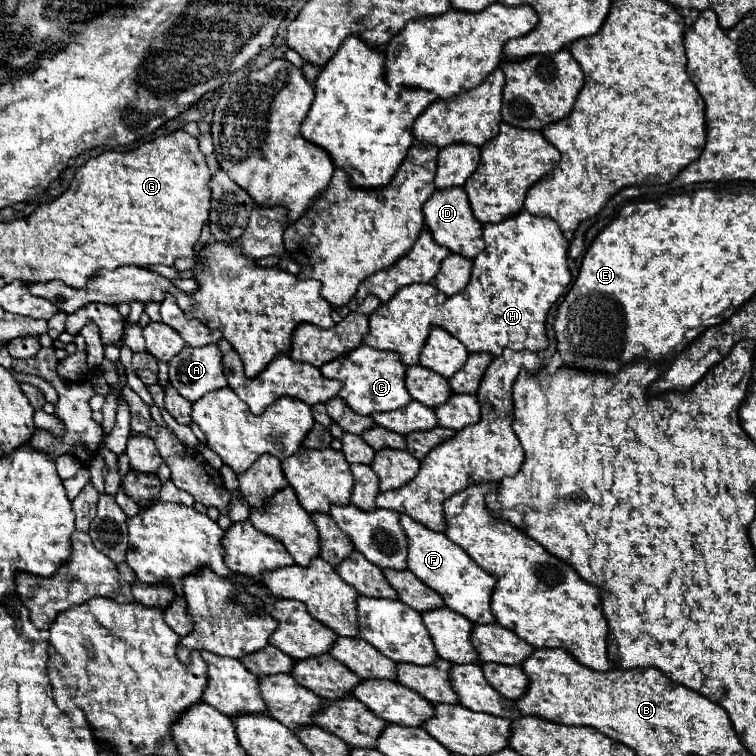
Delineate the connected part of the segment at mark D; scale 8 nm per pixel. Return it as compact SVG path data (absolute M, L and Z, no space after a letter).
M448 188L442 192L434 192L434 196L424 204L424 224L436 244L464 258L474 260L486 248L486 242L482 240L482 224L472 216L464 188Z

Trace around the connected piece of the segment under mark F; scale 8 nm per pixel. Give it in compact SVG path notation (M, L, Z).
M402 514L400 524L408 536L408 568L434 592L444 598L444 604L476 624L496 622L490 610L490 596L496 584L496 576L484 572L460 546L448 540L444 534L428 530L410 516Z

